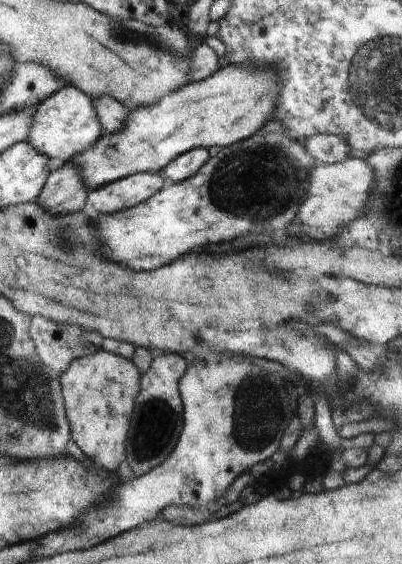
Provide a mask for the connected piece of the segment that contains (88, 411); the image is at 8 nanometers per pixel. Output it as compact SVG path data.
M98 351L92 357L76 359L62 376L74 441L106 471L117 473L126 461L126 441L136 409L136 397L142 391L142 373L124 357L108 351Z

